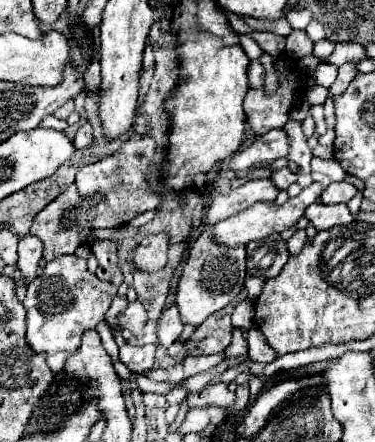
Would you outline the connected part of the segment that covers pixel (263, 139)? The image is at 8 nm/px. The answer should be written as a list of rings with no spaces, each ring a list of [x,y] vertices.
[[[270,129],[268,133],[254,139],[252,145],[236,151],[230,161],[228,169],[240,171],[246,167],[252,167],[260,161],[274,161],[288,155],[288,139],[282,129]]]

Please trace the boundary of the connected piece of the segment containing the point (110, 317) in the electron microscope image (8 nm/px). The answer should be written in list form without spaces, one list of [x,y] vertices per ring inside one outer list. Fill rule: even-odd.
[[[116,297],[116,299],[112,301],[112,305],[110,305],[110,309],[108,309],[108,315],[106,315],[106,321],[108,321],[108,325],[110,325],[112,329],[118,329],[118,325],[114,325],[114,317],[116,317],[126,305],[128,305],[128,299],[126,299],[126,297]]]

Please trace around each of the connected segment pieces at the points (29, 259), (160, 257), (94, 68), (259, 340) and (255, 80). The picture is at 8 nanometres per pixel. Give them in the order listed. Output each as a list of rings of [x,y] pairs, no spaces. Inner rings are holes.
[[[26,235],[18,243],[18,267],[24,279],[32,281],[38,271],[38,261],[42,259],[42,241],[34,235]]]
[[[154,233],[144,237],[142,243],[134,251],[134,265],[144,271],[158,271],[168,263],[166,251],[170,247],[170,237],[166,233]]]
[[[94,57],[94,59],[90,61],[90,65],[88,65],[86,73],[84,73],[84,79],[86,79],[86,87],[88,87],[92,93],[96,93],[94,89],[100,85],[100,59],[98,59],[98,57]]]
[[[250,327],[246,331],[246,341],[248,341],[248,359],[252,361],[258,361],[258,363],[270,363],[276,359],[274,351],[270,349],[270,345],[266,343],[266,337],[262,337],[262,331],[258,327]]]
[[[250,61],[248,81],[250,81],[250,87],[262,87],[264,85],[264,67],[260,61]]]

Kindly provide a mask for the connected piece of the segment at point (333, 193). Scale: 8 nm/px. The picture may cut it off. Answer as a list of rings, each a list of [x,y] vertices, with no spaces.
[[[346,181],[330,183],[330,185],[324,189],[320,201],[322,201],[322,203],[348,203],[348,199],[352,199],[354,193],[356,193],[356,187],[350,185],[350,183],[346,183]]]

